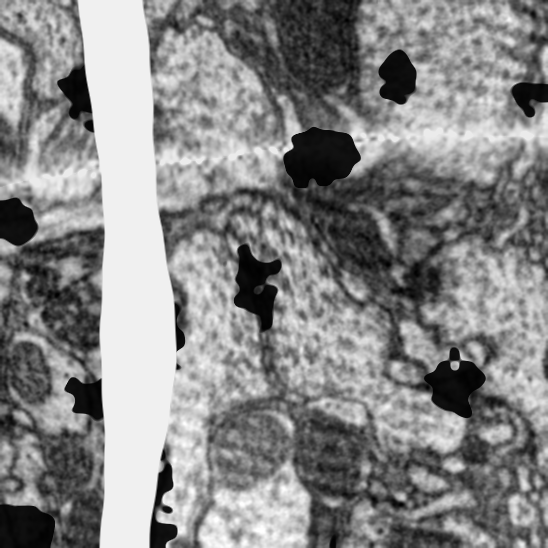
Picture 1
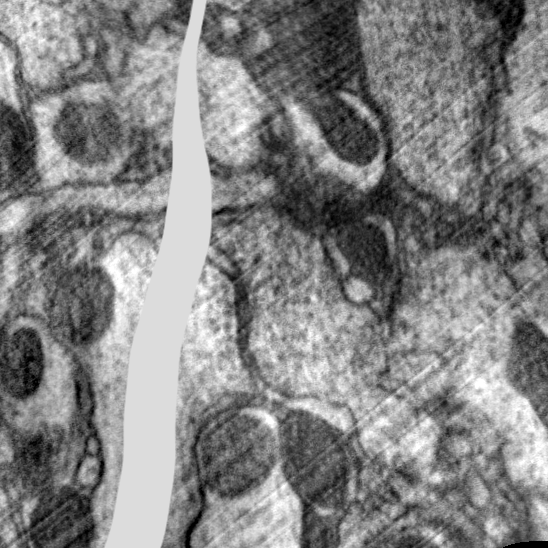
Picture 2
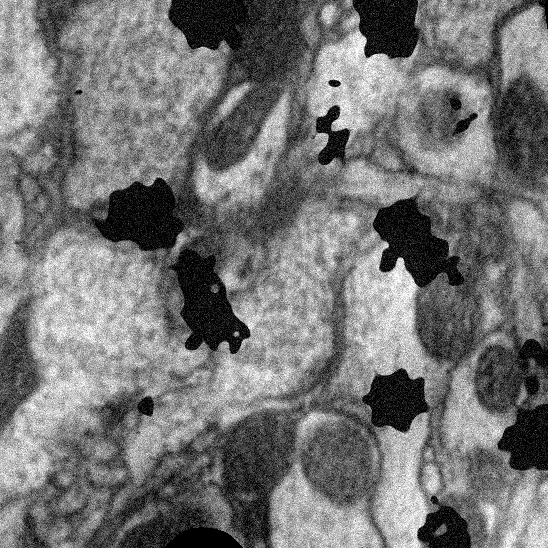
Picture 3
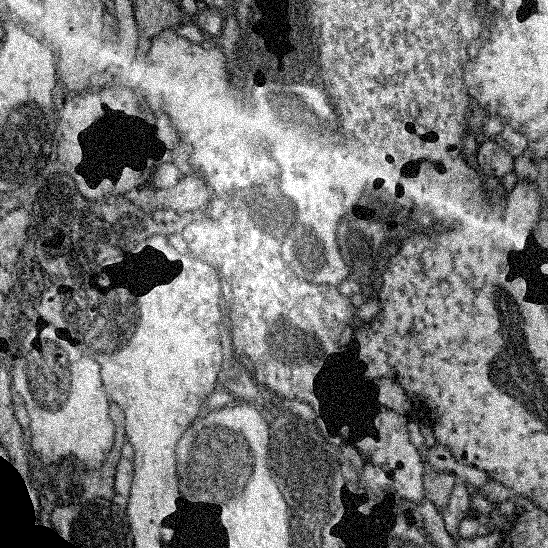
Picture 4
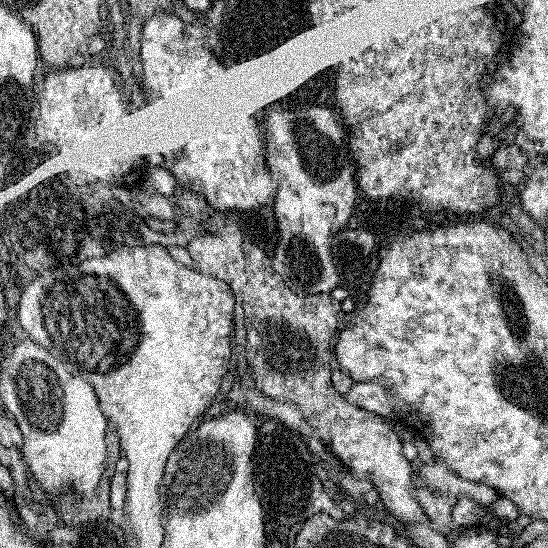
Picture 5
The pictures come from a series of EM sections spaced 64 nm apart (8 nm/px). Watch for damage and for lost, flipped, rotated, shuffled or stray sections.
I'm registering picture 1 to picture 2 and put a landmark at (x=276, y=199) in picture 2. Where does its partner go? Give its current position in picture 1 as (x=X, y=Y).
(x=273, y=184)

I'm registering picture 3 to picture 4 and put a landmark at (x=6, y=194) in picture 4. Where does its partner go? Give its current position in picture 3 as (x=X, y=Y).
(x=546, y=187)

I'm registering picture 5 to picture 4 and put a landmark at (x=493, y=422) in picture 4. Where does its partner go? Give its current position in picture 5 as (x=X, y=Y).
(x=503, y=437)

